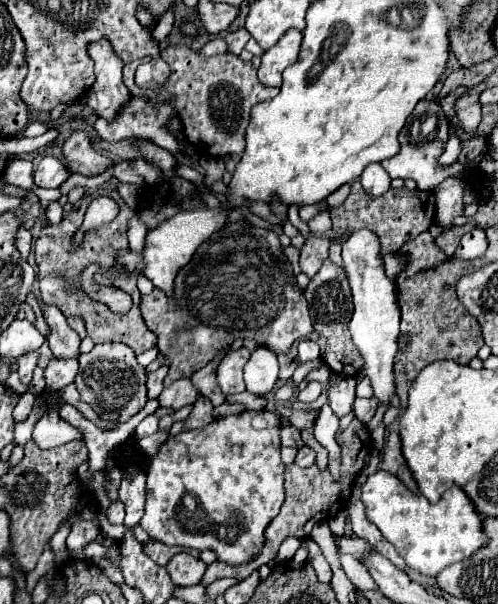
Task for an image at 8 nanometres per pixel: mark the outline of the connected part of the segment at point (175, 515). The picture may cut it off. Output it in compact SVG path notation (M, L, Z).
M244 410L216 418L204 428L184 430L168 438L148 470L146 514L140 526L158 542L212 550L220 562L238 566L250 562L264 546L264 530L284 502L284 462L280 460L280 420L268 410Z

